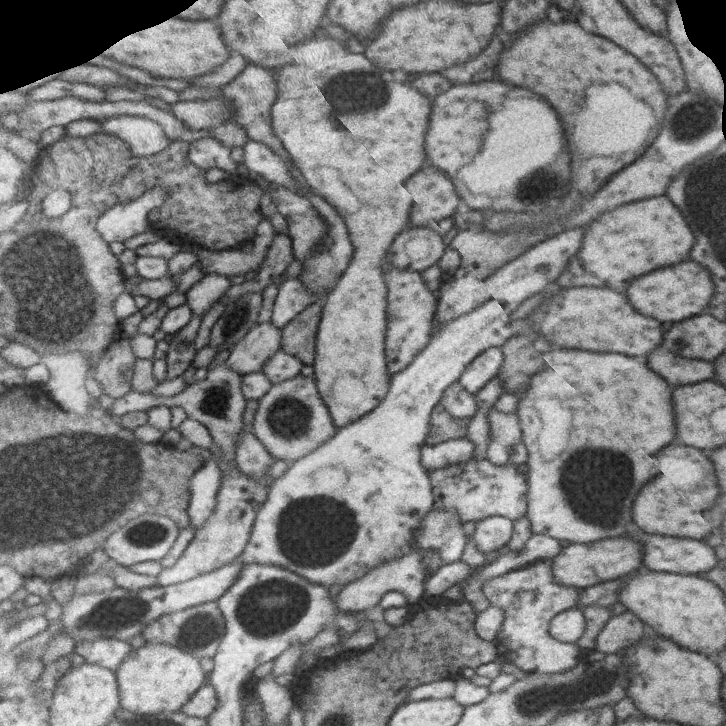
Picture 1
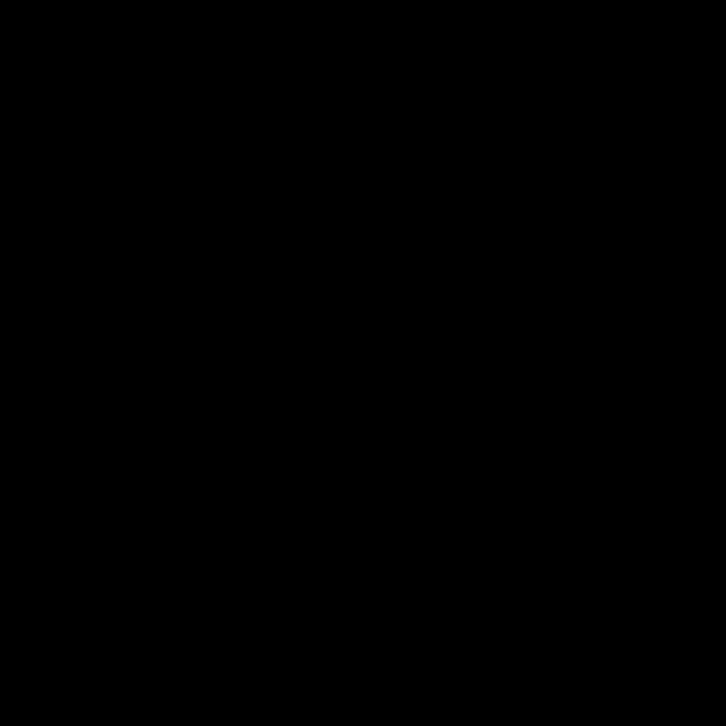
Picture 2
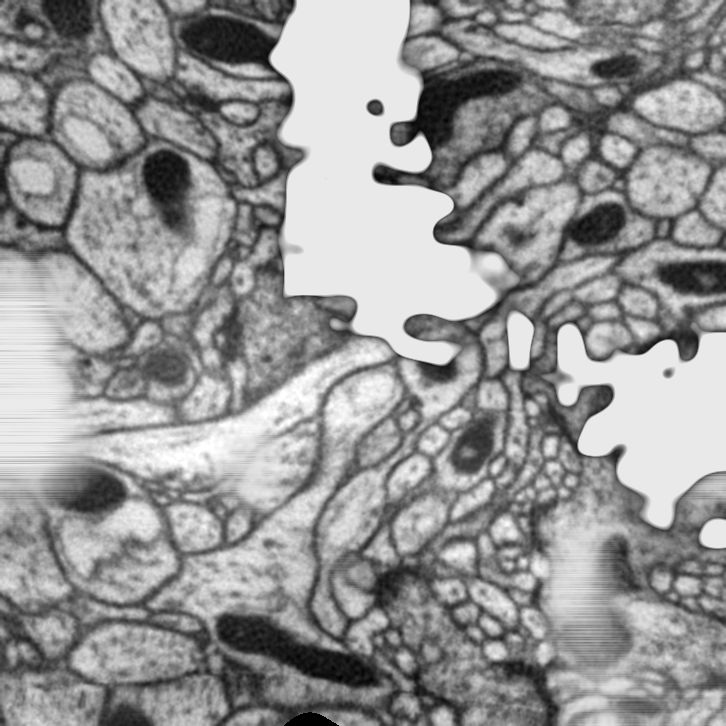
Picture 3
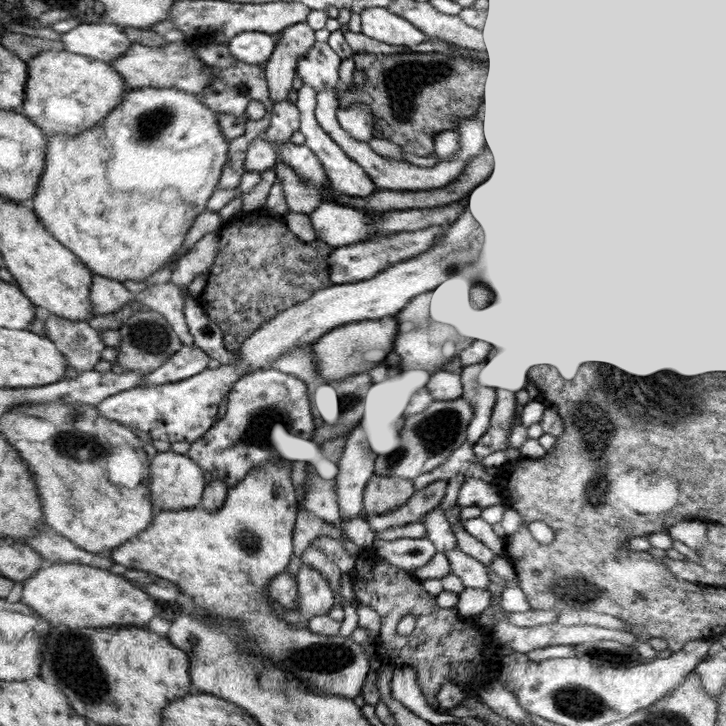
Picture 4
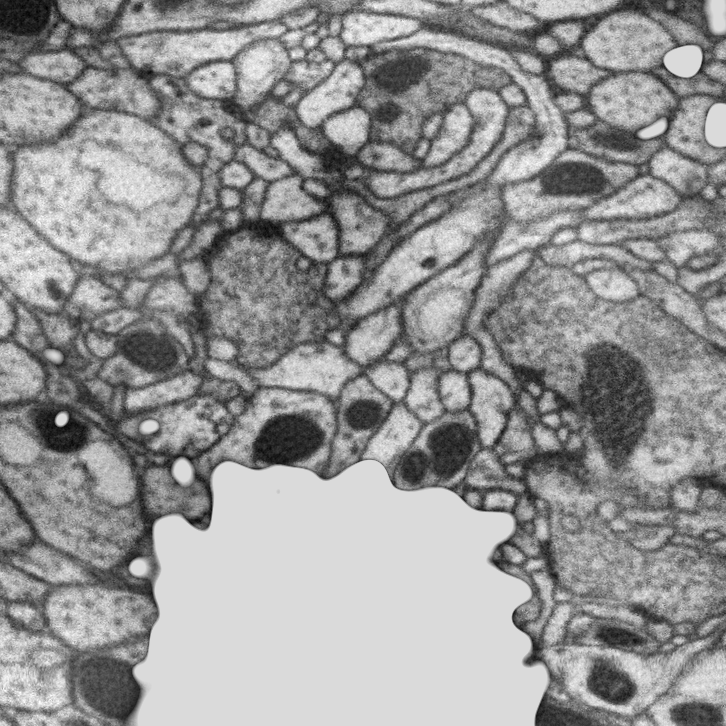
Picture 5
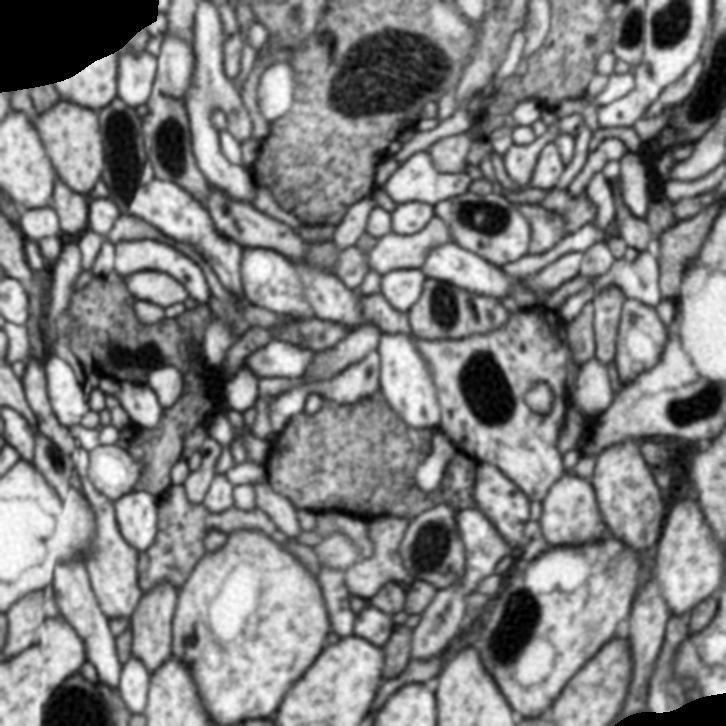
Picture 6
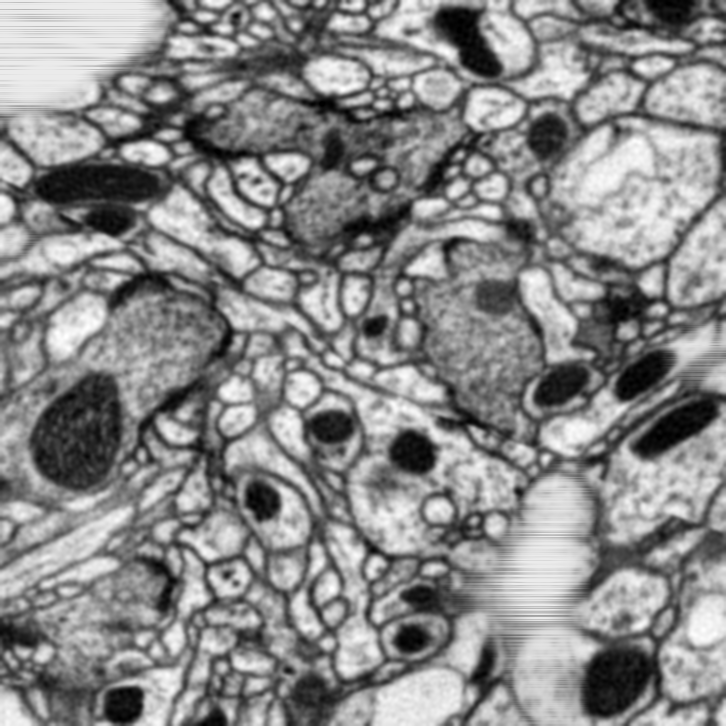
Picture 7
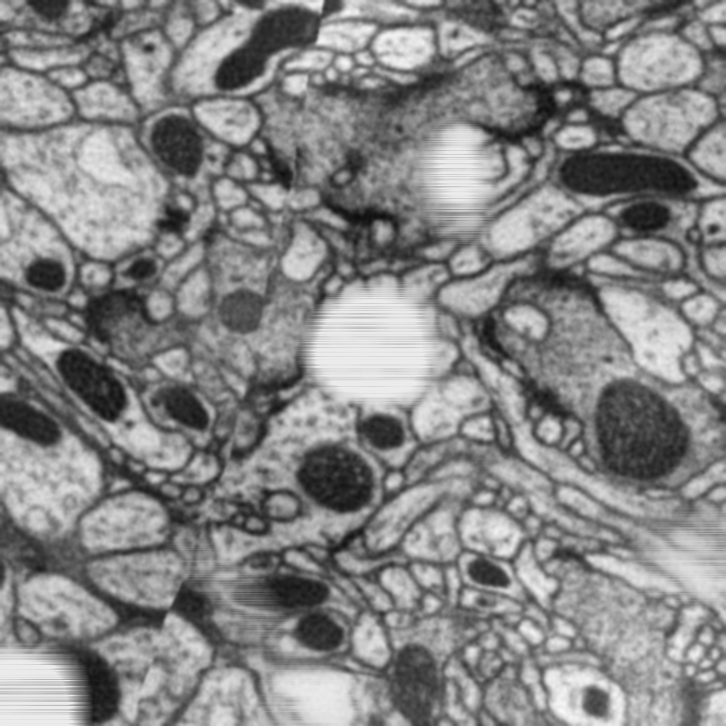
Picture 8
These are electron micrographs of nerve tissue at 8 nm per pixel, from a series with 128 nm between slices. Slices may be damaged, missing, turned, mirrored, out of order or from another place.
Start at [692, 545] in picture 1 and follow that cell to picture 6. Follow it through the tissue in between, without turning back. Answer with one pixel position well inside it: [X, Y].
[136, 678]

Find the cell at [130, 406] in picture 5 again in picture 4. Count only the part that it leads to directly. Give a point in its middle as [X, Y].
[188, 361]

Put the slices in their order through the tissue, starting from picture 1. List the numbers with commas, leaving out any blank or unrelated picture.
1, 3, 4, 5, 6, 7, 8

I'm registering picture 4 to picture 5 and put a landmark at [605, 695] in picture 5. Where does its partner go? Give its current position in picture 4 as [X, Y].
[565, 705]

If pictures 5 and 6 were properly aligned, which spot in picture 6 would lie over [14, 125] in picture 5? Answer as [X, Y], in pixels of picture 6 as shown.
[203, 709]

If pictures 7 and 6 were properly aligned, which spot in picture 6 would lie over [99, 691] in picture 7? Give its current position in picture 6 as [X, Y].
[651, 6]

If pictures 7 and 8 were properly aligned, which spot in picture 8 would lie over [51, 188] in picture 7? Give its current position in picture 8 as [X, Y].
[677, 182]

